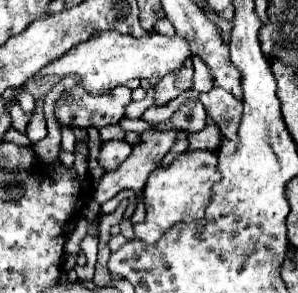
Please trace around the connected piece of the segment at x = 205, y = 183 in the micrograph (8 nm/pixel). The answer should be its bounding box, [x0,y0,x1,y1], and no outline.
[134,150,220,244]

